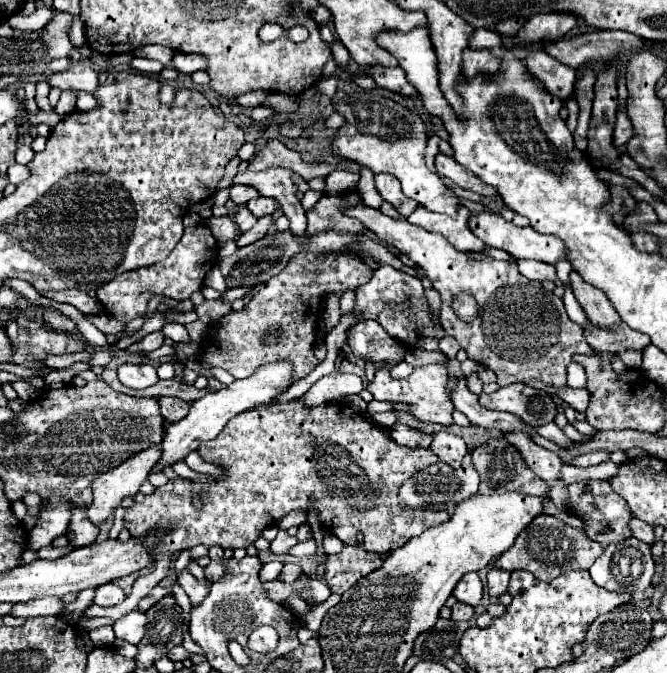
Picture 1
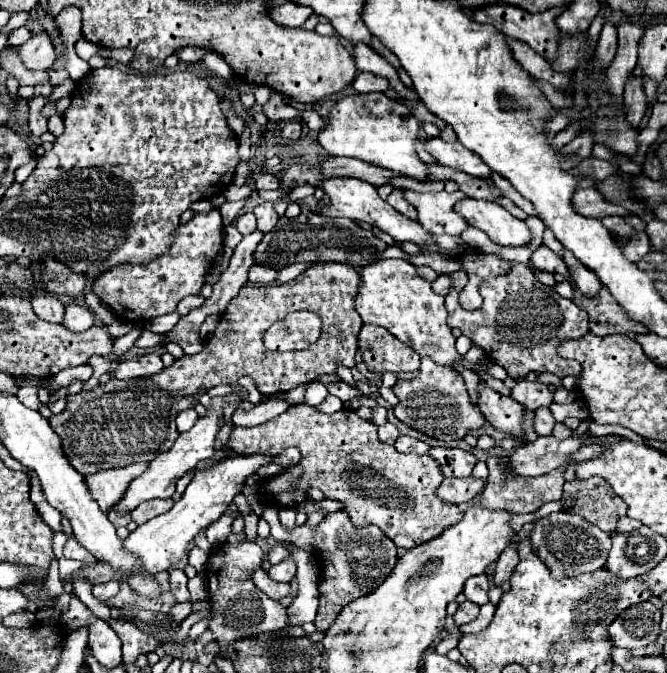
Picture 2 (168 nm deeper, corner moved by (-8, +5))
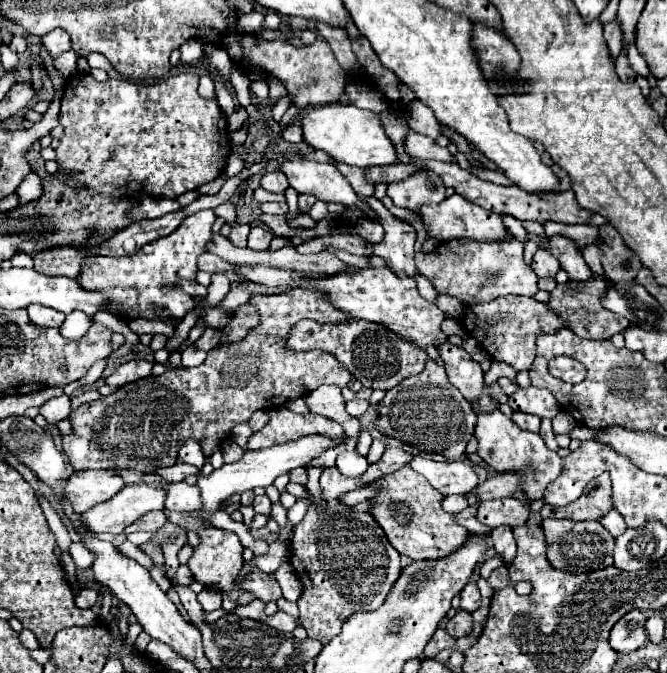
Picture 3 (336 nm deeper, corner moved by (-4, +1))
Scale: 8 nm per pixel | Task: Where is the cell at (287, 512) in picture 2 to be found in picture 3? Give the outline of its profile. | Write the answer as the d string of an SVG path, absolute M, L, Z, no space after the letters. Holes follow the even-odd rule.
M284 559L278 567L278 571L274 573L280 589L282 589L282 595L288 599L288 601L296 601L302 593L302 585L298 581L298 575L294 573L294 567L290 565L288 559Z

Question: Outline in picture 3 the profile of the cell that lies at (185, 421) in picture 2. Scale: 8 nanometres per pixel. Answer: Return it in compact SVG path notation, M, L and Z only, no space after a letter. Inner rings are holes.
M194 439L182 441L182 447L180 447L180 451L178 451L178 459L184 461L184 463L202 467L202 465L204 465L204 453L202 453L202 449L198 447L198 441L194 441Z

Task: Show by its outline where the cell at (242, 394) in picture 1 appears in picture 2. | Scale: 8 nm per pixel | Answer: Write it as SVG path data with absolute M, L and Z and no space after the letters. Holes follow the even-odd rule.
M214 397L212 399L214 407L208 409L208 417L202 417L196 421L196 425L188 431L188 433L182 433L176 443L172 445L172 449L168 453L162 453L156 461L150 461L148 463L148 469L136 477L132 481L132 485L126 489L124 497L118 501L118 505L114 505L112 509L120 515L124 513L130 513L134 511L140 503L144 501L150 501L150 499L170 499L172 493L176 491L176 481L188 473L190 469L196 469L196 465L204 459L210 459L214 455L214 439L218 435L218 417L222 415L222 407L224 407L224 399L220 397Z

